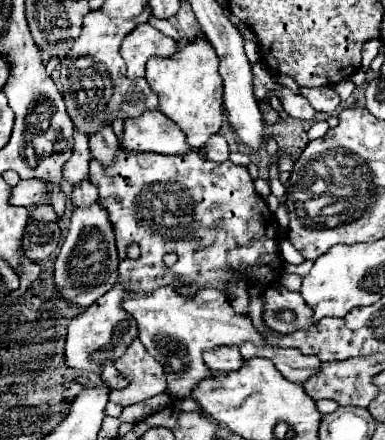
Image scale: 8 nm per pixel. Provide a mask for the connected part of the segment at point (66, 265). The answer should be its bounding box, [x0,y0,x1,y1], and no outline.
[54,203,118,311]

